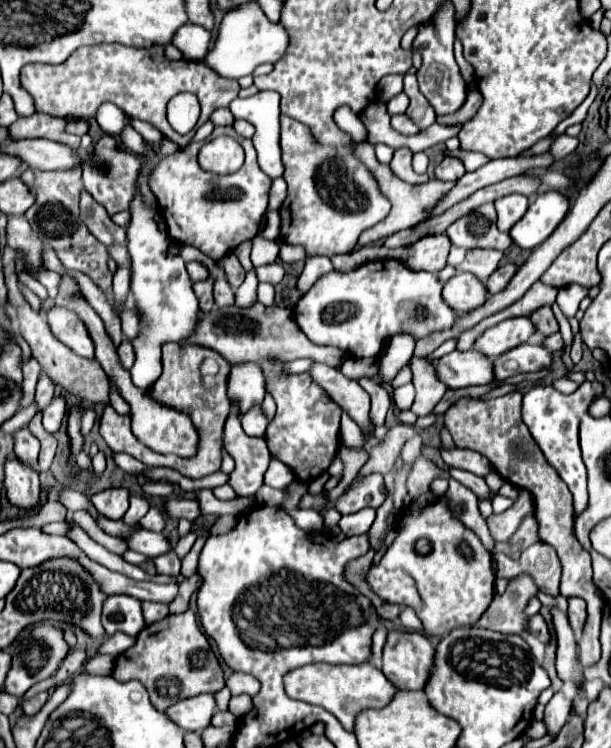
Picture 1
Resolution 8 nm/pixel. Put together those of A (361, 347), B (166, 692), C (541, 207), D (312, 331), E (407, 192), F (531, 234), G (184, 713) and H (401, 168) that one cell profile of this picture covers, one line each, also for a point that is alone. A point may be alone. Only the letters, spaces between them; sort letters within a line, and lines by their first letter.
A D
B
C F
E
G
H

